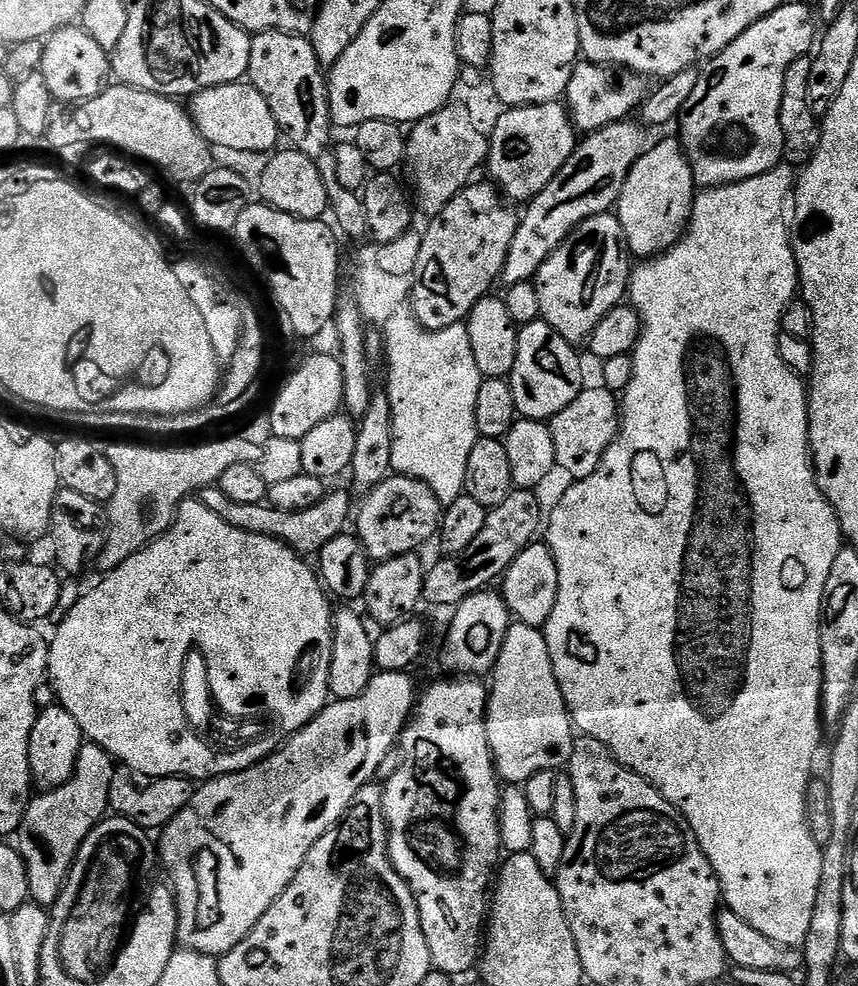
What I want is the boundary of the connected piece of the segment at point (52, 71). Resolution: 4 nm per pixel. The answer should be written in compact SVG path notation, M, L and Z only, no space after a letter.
M59 28L53 36L44 40L39 72L42 78L46 78L46 86L50 86L53 101L75 106L104 91L110 80L110 54L102 50L102 46L98 46L98 42L94 42L94 38L90 38L83 28Z

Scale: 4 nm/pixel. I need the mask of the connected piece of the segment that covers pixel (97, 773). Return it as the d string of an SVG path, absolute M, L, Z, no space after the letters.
M88 742L80 749L78 762L74 766L74 774L68 781L62 786L49 788L33 795L20 823L18 833L18 839L20 839L18 847L26 862L26 878L30 882L28 895L31 903L41 904L43 908L51 909L52 905L58 902L82 842L92 832L93 828L105 819L106 813L109 811L108 795L110 794L113 771L114 761L108 752L99 748L97 744Z

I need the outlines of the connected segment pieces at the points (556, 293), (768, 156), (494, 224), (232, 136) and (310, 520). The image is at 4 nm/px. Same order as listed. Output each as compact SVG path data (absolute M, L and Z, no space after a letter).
M615 214L583 220L536 271L534 283L542 319L562 334L566 342L583 345L594 326L598 326L610 310L621 307L630 279L628 260L630 253L624 242L624 231Z
M785 2L778 10L766 14L766 18L751 24L742 35L734 38L734 42L730 42L730 46L726 46L726 50L703 65L698 86L694 86L694 94L690 94L678 117L678 139L692 176L701 189L736 184L739 180L749 180L781 167L784 160L784 139L780 125L782 86L786 82L786 70L790 70L794 62L805 59L817 43L817 17L814 12L813 16L806 5Z
M472 182L461 189L441 213L427 221L428 229L423 229L418 266L410 277L410 307L423 328L446 330L446 326L467 321L470 310L493 291L492 283L503 277L518 216L507 208L495 183L487 183Z
M247 82L214 86L213 88L202 90L187 101L186 111L192 117L194 126L202 134L204 141L216 150L229 148L232 152L264 152L263 154L268 154L277 147L275 144L281 143L282 140L280 127L274 118L274 113L270 111L266 98L262 98L262 94L258 94L258 90Z
M218 486L201 488L198 498L202 506L214 510L214 514L218 514L218 518L222 518L225 522L230 522L230 526L238 526L238 530L246 530L250 534L262 534L275 540L281 540L296 552L312 558L319 554L322 546L326 546L326 542L330 542L330 538L345 535L347 528L344 527L347 524L349 527L350 517L354 512L353 497L348 492L347 494L329 491L322 498L322 502L318 502L318 506L310 506L310 510L298 510L297 512L278 510L270 507L267 502L254 506L245 506L242 502L230 502L230 498L226 498L226 494L222 494Z

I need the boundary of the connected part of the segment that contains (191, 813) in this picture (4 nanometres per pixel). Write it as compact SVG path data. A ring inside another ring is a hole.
M377 671L370 678L366 690L362 690L362 694L358 694L358 698L333 699L306 727L295 732L285 744L280 745L265 760L259 760L257 764L241 772L215 776L213 780L201 783L193 791L191 802L169 824L164 825L159 833L160 840L158 836L158 860L166 869L170 887L176 894L176 943L183 951L219 958L230 950L234 950L234 946L238 946L238 942L242 942L242 938L246 938L250 934L250 930L254 930L254 926L258 926L258 918L262 918L262 914L266 914L266 910L270 910L270 906L280 897L282 890L286 890L286 886L290 886L290 882L296 871L302 866L306 854L310 854L310 846L314 846L314 842L318 842L318 838L322 838L322 834L330 831L344 817L346 810L354 802L354 794L358 794L358 790L362 790L364 784L373 783L377 779L376 771L383 766L384 759L391 752L393 755L394 749L399 745L400 736L408 727L409 719L418 699L418 687L416 688L415 682L410 677L408 672Z

